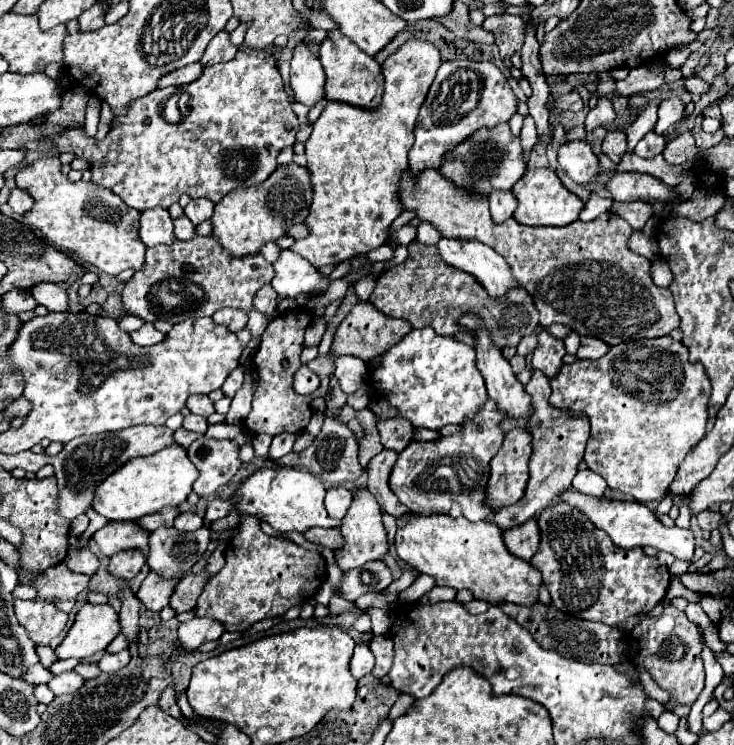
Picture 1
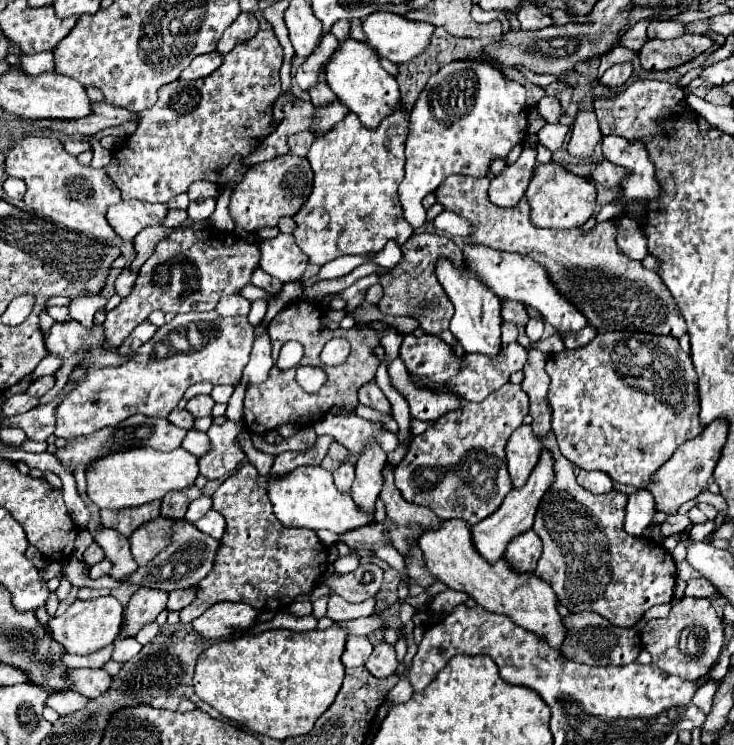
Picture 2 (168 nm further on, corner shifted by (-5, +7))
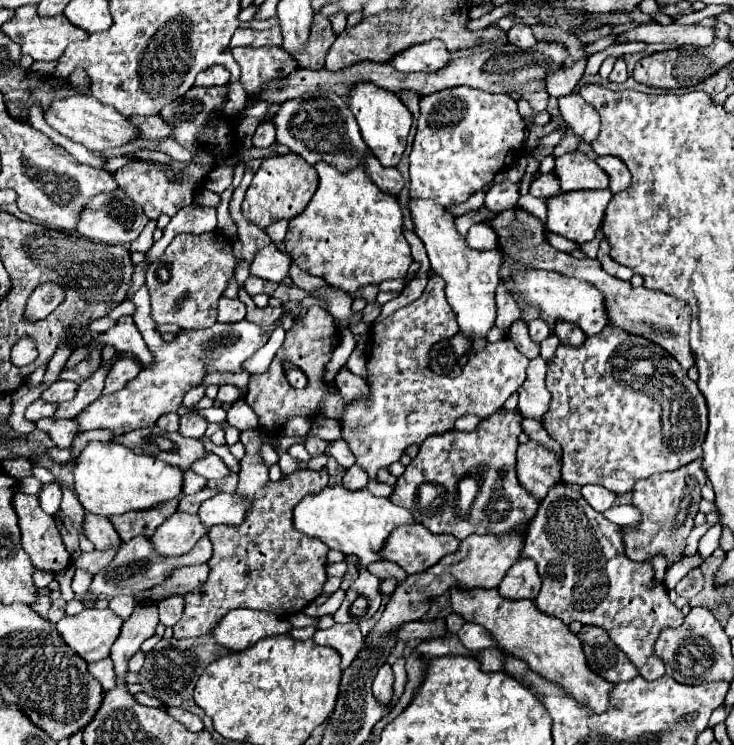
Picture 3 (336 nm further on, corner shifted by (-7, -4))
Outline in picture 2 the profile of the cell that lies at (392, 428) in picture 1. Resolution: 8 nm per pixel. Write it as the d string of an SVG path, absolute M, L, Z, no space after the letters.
M367 382L365 386L359 388L359 404L375 408L383 414L391 414L391 404L385 398L385 394L379 390L379 386L375 382Z

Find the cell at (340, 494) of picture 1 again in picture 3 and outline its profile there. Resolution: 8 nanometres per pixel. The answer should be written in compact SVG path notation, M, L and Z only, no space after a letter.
M353 465L353 467L349 467L349 469L347 469L347 473L345 473L345 477L343 477L341 485L343 485L345 489L349 489L349 491L363 489L363 487L367 485L367 473L365 473L361 467Z

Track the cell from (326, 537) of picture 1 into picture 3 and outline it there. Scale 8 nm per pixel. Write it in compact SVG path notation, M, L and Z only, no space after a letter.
M413 523L395 527L395 531L387 537L383 545L383 559L397 563L401 569L411 573L419 573L435 565L447 553L457 551L459 539L453 535L435 535L427 531L427 527Z

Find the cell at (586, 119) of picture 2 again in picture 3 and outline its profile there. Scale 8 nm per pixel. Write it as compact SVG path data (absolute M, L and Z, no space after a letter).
M567 95L559 99L559 111L565 119L567 127L573 129L585 143L593 143L595 137L599 137L599 113L581 99L581 95Z

